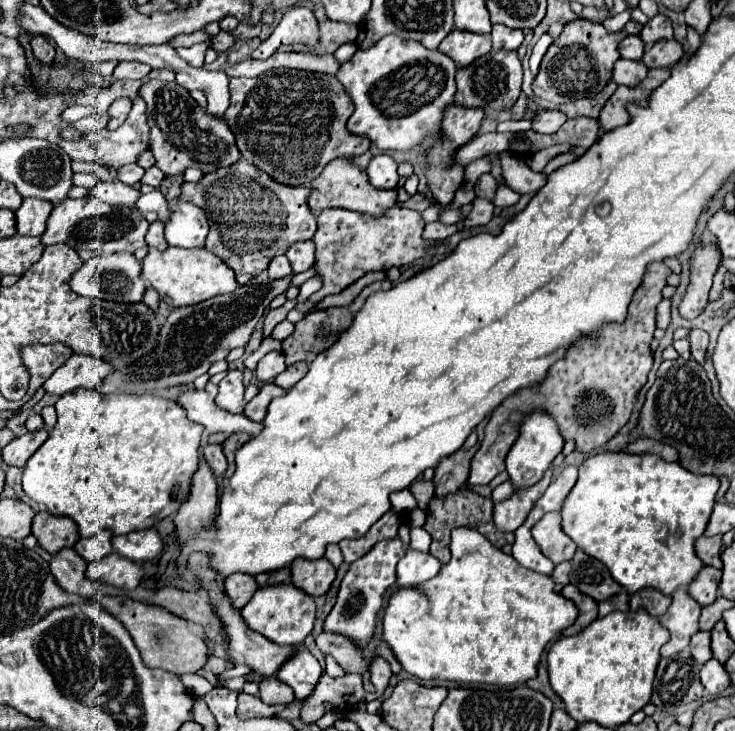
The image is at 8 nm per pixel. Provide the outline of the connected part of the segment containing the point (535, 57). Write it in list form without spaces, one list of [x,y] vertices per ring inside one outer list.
[[[544,34],[544,36],[536,42],[536,46],[534,46],[534,50],[532,50],[532,56],[530,56],[530,70],[532,70],[534,76],[538,74],[540,62],[542,62],[542,58],[544,58],[544,54],[546,54],[546,50],[548,50],[548,46],[550,46],[552,42],[553,38],[550,38],[548,34]]]

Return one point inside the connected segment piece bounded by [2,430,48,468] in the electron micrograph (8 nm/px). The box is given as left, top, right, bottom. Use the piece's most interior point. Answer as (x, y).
(17, 453)

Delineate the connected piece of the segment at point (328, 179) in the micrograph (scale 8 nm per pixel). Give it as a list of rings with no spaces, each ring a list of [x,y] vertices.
[[[334,160],[330,162],[324,172],[310,182],[310,198],[308,206],[312,208],[314,214],[318,214],[324,208],[346,208],[346,210],[356,210],[362,214],[368,214],[372,218],[380,218],[384,210],[390,210],[392,206],[398,204],[398,192],[396,190],[378,190],[374,186],[368,186],[368,178],[362,170],[356,168],[350,160]]]

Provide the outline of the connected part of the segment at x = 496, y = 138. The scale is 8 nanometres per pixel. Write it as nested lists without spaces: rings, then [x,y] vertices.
[[[490,132],[490,134],[482,134],[478,138],[474,138],[472,142],[468,142],[466,146],[462,146],[456,152],[456,164],[460,166],[468,166],[470,162],[488,156],[488,154],[502,154],[508,150],[510,140],[514,134],[498,134],[498,132]]]

